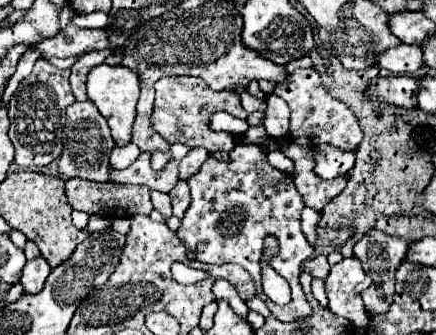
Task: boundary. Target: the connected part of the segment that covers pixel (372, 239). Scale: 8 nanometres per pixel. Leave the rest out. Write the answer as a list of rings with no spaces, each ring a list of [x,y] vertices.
[[[371,229],[355,247],[353,247],[353,255],[361,261],[365,273],[373,279],[371,287],[367,287],[363,291],[363,301],[365,301],[365,309],[369,315],[375,313],[387,313],[387,309],[391,307],[393,301],[393,293],[395,293],[395,271],[401,265],[403,257],[407,255],[407,247],[409,243],[405,239],[399,237],[389,237],[379,229]]]

